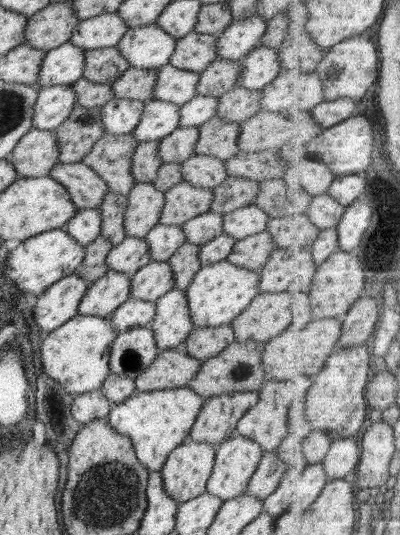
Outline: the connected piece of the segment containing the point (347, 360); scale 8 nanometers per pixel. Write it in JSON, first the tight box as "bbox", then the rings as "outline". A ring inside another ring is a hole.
{"bbox":[308,343,374,441],"outline":[[[368,343],[338,350],[309,390],[308,419],[315,429],[328,432],[334,441],[359,435],[367,424],[370,403],[367,402],[367,388],[372,382],[374,355],[371,348],[372,343]]]}

